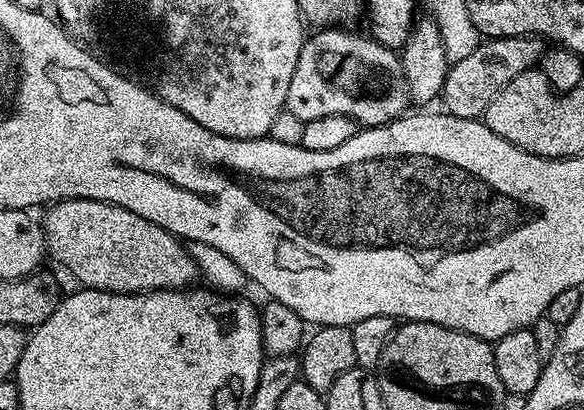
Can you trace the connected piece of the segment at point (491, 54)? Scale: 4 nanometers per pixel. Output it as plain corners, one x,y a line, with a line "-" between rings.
492,38
484,40
465,60
453,63
447,69
440,95
441,109
452,116
481,119
488,104
516,76
535,69
544,53
543,39

